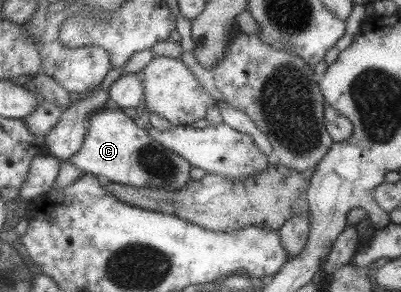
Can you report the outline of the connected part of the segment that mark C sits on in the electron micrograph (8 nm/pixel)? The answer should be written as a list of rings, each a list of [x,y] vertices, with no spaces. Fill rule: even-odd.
[[[101,109],[88,119],[88,128],[80,150],[69,156],[70,162],[84,173],[106,176],[110,182],[150,188],[178,190],[191,180],[191,164],[184,158],[154,142],[148,130],[138,128],[134,118],[128,118],[122,110]]]

